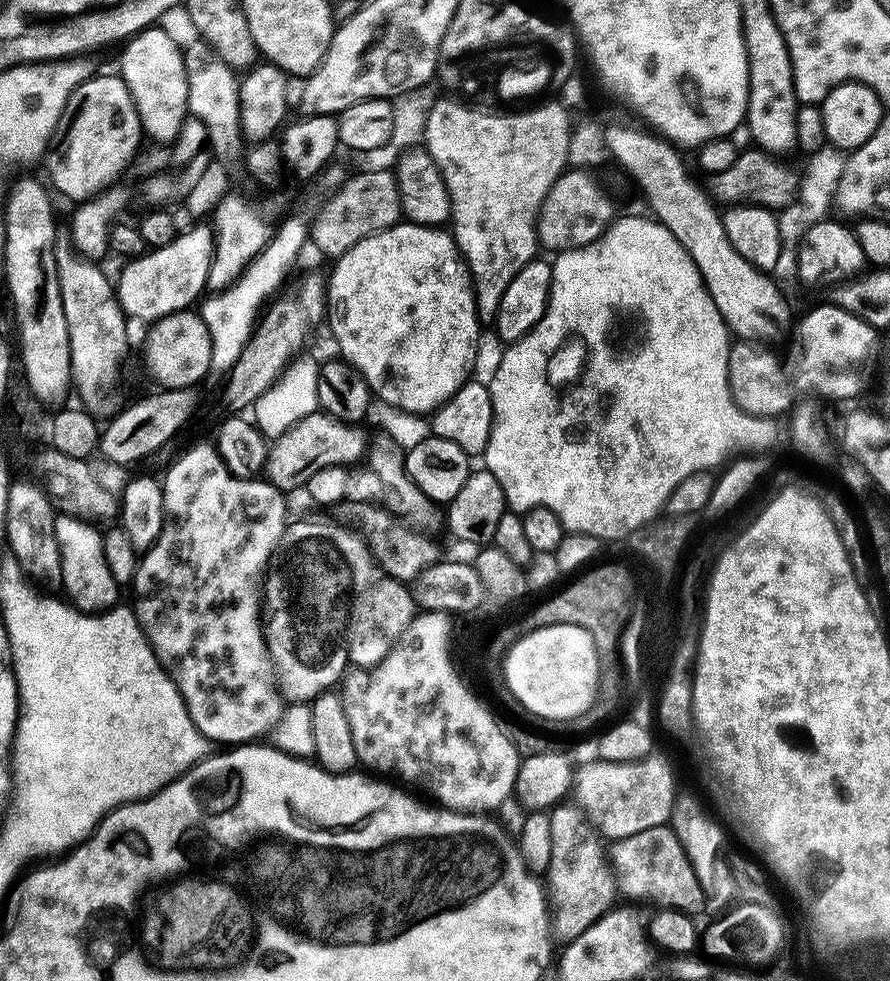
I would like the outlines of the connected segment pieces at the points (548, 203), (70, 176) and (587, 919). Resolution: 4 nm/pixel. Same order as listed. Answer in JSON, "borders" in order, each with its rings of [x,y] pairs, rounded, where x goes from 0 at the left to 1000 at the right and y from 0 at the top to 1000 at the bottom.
{"borders":[[[[635,173],[622,186],[622,190],[618,190],[607,211],[607,221],[602,223],[602,243],[608,254],[617,253],[620,259],[628,259],[637,253],[653,253],[672,244],[683,229],[689,227],[693,219],[692,212],[688,209],[682,194],[664,177],[666,176],[661,173]]],[[[134,76],[91,81],[81,91],[52,156],[57,191],[78,200],[81,206],[100,204],[131,187],[139,170],[158,154],[157,139],[155,112]]],[[[630,818],[619,825],[620,861],[618,879],[613,882],[618,915],[622,920],[622,950],[636,960],[649,956],[663,944],[675,941],[689,929],[688,920],[694,914],[692,891],[671,841],[661,837],[662,829],[655,823],[646,824],[638,819]]]]}

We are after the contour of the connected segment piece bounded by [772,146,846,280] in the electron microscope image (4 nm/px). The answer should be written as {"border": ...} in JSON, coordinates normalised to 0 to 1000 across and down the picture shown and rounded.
{"border":[[[927,149],[909,158],[906,171],[899,179],[897,199],[884,212],[880,212],[873,219],[878,255],[874,266],[867,274],[869,280],[879,283],[894,281],[896,265],[893,254],[898,252],[898,244],[903,241],[904,234],[917,226],[927,223],[931,219],[931,212],[938,205],[940,190],[944,188],[945,177],[948,175],[949,162],[947,158],[934,149]]]}

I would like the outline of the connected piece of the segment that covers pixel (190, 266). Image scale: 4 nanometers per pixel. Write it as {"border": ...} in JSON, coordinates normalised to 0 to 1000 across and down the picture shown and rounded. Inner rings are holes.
{"border":[[[220,230],[215,236],[203,236],[187,251],[170,254],[165,259],[143,266],[145,269],[135,277],[135,286],[131,284],[128,290],[128,301],[134,307],[135,317],[139,319],[140,323],[148,325],[149,322],[153,326],[174,328],[197,318],[215,315],[226,305],[234,287],[234,276],[238,270],[240,252],[239,238],[233,231],[230,232]]]}

